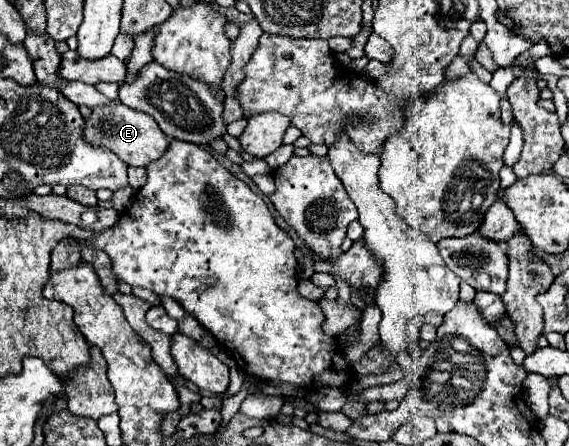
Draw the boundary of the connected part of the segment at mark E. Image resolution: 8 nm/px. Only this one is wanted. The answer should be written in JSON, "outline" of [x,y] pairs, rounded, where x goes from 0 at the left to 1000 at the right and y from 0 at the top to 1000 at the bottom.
{"outline":[[[213,229],[160,242],[160,260],[149,265],[149,274],[146,274],[146,309],[160,327],[195,336],[223,372],[258,372],[258,368],[265,368],[269,359],[286,350],[286,341],[293,336],[293,327],[304,314],[304,309],[293,309],[279,291],[276,274],[262,256],[251,256],[237,242],[213,233]]]}

